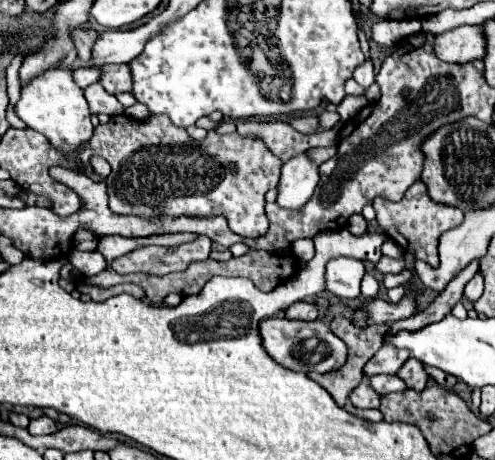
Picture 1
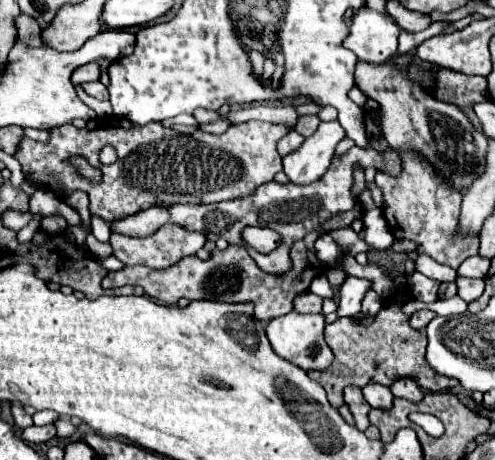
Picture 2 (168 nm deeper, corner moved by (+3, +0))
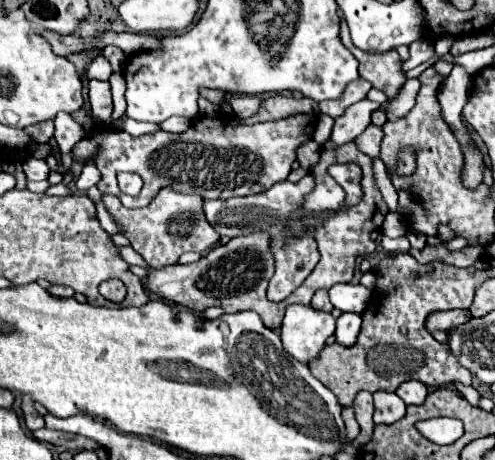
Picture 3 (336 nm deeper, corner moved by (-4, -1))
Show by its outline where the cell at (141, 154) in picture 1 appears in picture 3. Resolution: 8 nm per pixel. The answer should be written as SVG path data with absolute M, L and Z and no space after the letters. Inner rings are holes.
M292 115L280 121L242 127L232 127L222 117L208 121L196 119L188 131L178 135L156 131L140 137L132 137L126 131L110 131L100 125L94 135L84 137L74 145L72 159L94 159L98 171L102 173L96 185L100 193L116 195L128 209L146 207L164 187L172 187L176 193L200 195L202 199L228 199L234 195L254 195L266 191L278 181L284 181L292 171L292 163L296 161L296 149L304 141L312 139L314 127L314 115ZM118 171L138 173L142 177L144 187L138 197L124 195L118 189Z

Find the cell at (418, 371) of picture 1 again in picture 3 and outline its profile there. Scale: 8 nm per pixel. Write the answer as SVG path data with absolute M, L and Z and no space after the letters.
M406 381L402 383L398 389L396 389L396 395L400 399L404 399L406 405L422 405L426 395L428 395L428 389L424 387L424 383L418 383L418 381Z

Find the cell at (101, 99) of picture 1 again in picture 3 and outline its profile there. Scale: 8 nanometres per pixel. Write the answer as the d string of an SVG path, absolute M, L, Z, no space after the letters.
M90 81L88 83L88 99L92 105L92 115L102 123L112 121L112 95L108 81Z

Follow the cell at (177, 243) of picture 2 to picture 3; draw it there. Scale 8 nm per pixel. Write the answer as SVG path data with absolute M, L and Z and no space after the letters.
M166 187L154 197L150 205L142 209L126 209L114 195L102 195L102 203L106 205L112 219L116 219L118 227L124 229L122 235L130 241L132 249L138 251L152 269L174 265L180 255L188 251L206 253L220 239L220 235L204 219L202 199L198 195L180 195Z

